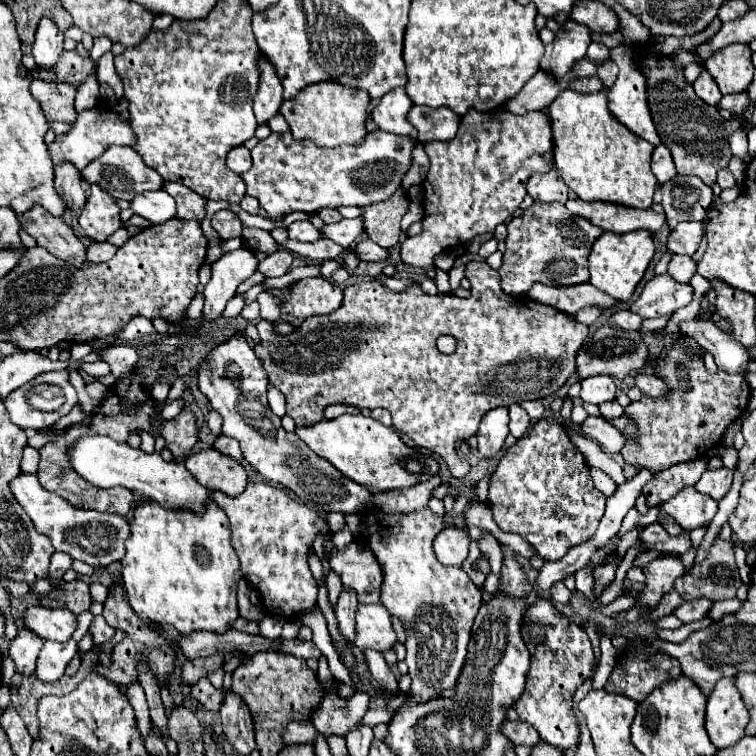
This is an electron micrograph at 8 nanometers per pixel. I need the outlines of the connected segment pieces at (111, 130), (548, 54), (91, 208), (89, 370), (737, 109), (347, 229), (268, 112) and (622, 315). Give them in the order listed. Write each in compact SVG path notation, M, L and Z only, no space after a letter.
M94 108L94 110L84 110L78 114L78 120L74 124L74 128L68 132L68 134L62 134L62 136L56 136L56 140L52 142L52 150L50 150L50 156L52 156L52 162L76 162L78 170L82 170L84 166L88 166L88 162L92 162L92 158L98 158L106 146L110 144L126 144L126 146L132 146L136 142L134 138L134 132L130 128L130 124L106 110L106 108Z
M566 20L564 28L556 34L554 42L546 46L544 58L540 62L540 70L562 80L574 66L574 60L586 56L590 44L590 30L586 26L576 24L574 20Z
M92 184L78 222L90 240L106 242L108 236L122 226L120 208L114 204L112 196L104 194L98 184Z
M101 360L94 363L82 363L80 367L87 374L97 377L107 375L111 372L109 365Z
M740 92L740 94L728 94L728 96L722 96L722 100L718 102L718 108L724 108L728 110L730 114L740 114L748 104L748 96L746 92Z
M360 218L326 224L326 226L320 230L320 238L334 240L334 242L340 244L342 248L350 248L350 244L352 244L354 240L362 238L362 236L364 236L364 226L362 226Z
M260 58L260 70L262 70L262 78L254 98L254 114L258 124L266 124L280 110L280 104L284 98L280 90L280 80L276 78L276 72L272 70L272 66L264 62L264 58Z
M622 310L622 312L616 312L612 318L610 318L616 326L624 328L624 330L640 330L642 328L642 318L630 310Z

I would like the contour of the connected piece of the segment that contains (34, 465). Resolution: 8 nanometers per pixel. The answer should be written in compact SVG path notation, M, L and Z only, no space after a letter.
M26 446L26 448L24 448L24 458L22 458L22 464L20 464L22 472L36 472L36 470L38 470L38 462L40 462L38 450Z

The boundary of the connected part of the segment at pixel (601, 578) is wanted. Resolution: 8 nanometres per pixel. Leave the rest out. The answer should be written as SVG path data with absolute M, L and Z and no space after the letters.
M618 560L616 566L614 566L614 564L606 564L606 566L594 568L594 580L596 580L596 584L608 586L608 584L614 580L614 576L616 576L616 568L618 568L618 566L620 566L620 560Z

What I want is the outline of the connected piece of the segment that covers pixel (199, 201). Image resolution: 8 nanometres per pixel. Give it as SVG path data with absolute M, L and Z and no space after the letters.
M164 182L162 188L176 200L176 204L178 204L178 218L198 220L198 222L204 220L204 214L206 214L204 204L206 204L206 200L202 196L198 196L192 190L188 190L180 182Z

